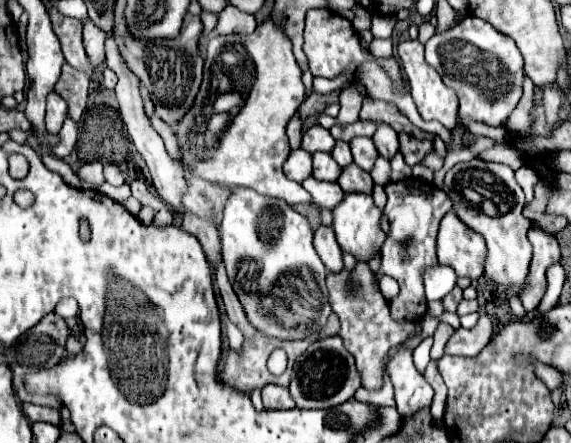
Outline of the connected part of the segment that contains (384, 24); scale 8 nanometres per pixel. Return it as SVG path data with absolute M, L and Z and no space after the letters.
M374 16L372 18L372 34L378 38L390 38L394 28L394 16Z

